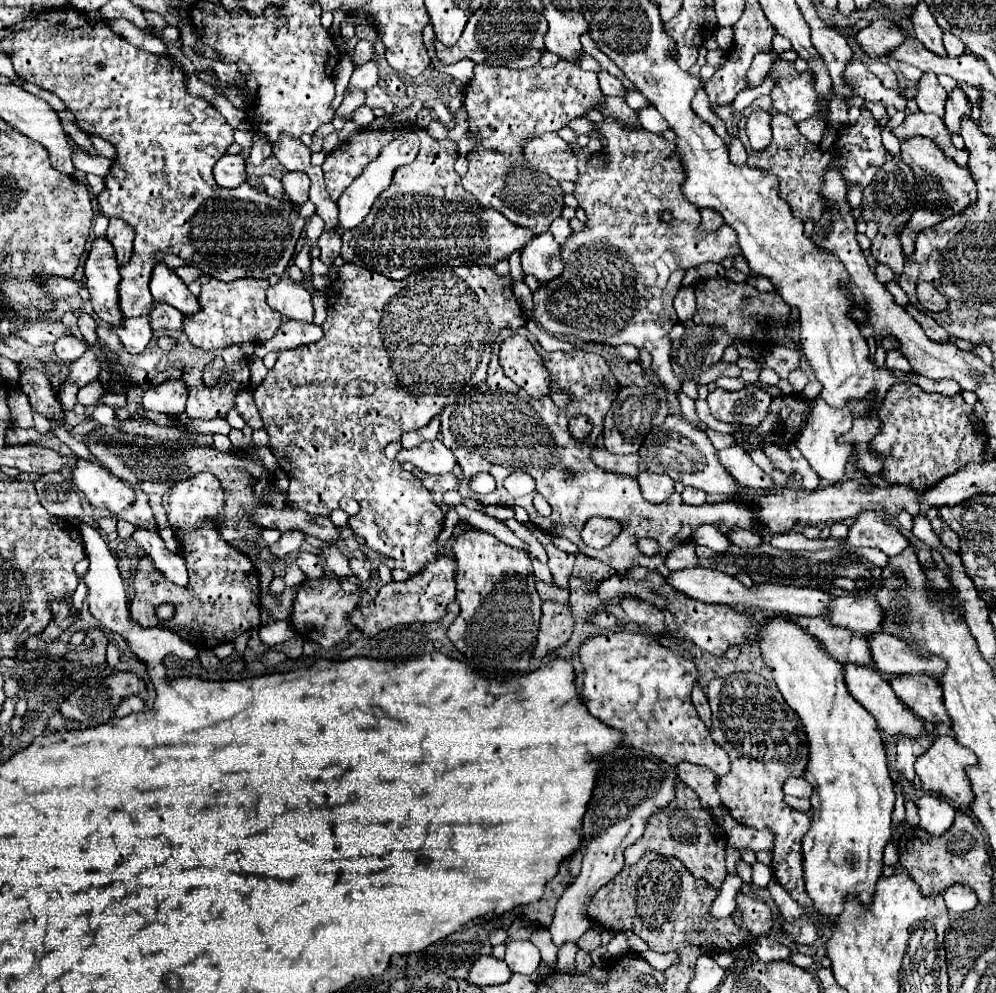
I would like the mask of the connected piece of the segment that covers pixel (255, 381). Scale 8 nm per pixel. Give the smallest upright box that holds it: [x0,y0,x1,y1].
[250,358,268,387]

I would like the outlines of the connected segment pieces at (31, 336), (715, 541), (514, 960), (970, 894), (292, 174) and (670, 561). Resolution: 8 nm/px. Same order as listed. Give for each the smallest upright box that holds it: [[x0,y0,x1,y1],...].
[[17,312,77,347],[692,523,730,551],[504,941,540,975],[944,885,978,913],[282,171,310,205],[664,543,696,571]]

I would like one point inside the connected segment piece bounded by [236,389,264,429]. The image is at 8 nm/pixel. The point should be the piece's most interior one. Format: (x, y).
(244, 401)

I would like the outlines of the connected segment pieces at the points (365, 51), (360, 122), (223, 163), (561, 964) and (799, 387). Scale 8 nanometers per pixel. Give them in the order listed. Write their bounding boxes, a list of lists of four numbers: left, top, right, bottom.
[[352,41,374,67],[352,104,375,128],[214,155,246,187],[556,943,578,973],[788,368,809,393]]

